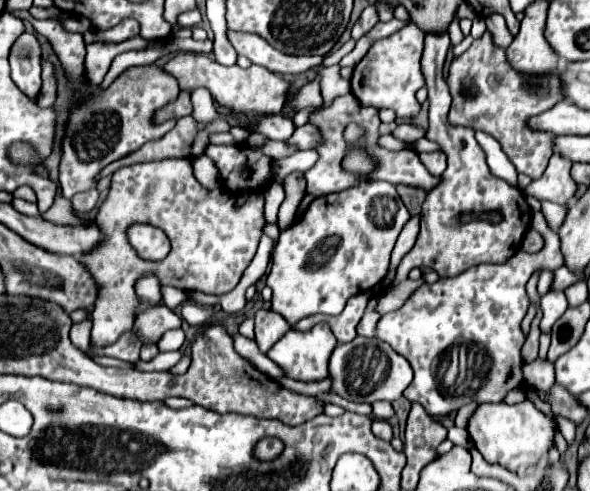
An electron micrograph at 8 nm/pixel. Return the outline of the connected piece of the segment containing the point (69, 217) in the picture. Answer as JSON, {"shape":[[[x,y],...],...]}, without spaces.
{"shape":[[[58,188],[52,207],[42,215],[42,219],[54,225],[88,225],[90,223],[88,219],[78,217],[72,211],[72,203],[62,195],[61,188]]]}

